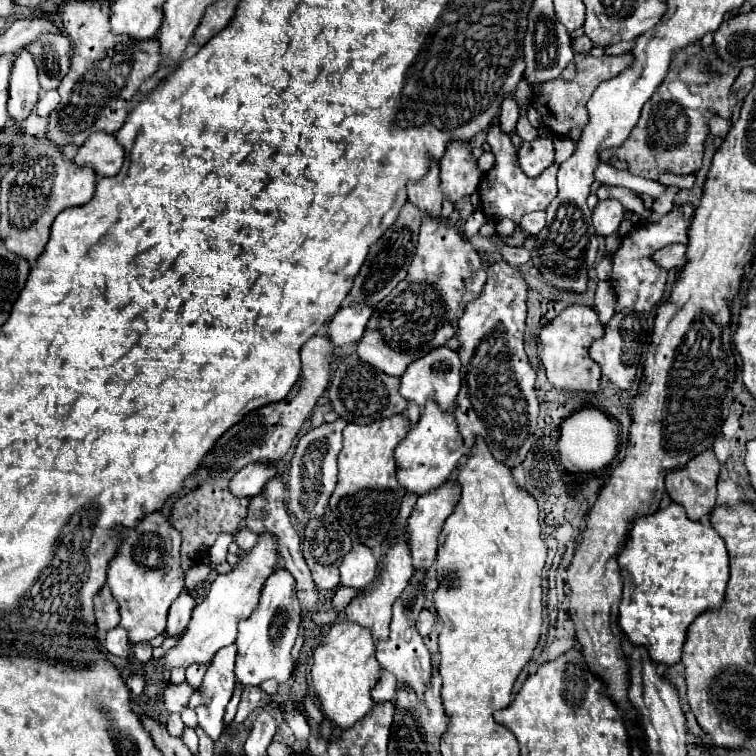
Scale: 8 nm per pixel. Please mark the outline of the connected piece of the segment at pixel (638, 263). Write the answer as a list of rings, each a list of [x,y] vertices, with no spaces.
[[[684,202],[682,206],[672,208],[664,218],[656,222],[642,222],[634,230],[622,236],[622,244],[618,252],[612,256],[612,276],[610,284],[616,290],[616,310],[632,308],[640,312],[650,312],[664,294],[668,270],[660,268],[654,262],[654,252],[668,246],[668,244],[686,244],[688,242],[688,222],[694,214],[694,206],[690,202]]]

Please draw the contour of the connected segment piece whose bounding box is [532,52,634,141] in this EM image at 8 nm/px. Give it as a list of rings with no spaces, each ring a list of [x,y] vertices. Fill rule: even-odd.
[[[574,54],[574,64],[576,64],[576,76],[566,80],[566,78],[556,78],[550,82],[544,82],[540,92],[534,94],[532,102],[534,108],[540,114],[540,122],[554,134],[563,134],[566,137],[577,141],[583,128],[588,122],[588,112],[586,112],[586,102],[591,98],[594,90],[600,82],[610,80],[614,76],[618,76],[618,72],[622,72],[624,68],[628,68],[632,64],[634,56],[630,54],[622,54],[622,56],[590,56],[590,54]]]

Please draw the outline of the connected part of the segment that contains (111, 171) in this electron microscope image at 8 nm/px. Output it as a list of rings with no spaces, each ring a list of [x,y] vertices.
[[[94,132],[80,146],[74,162],[82,166],[94,166],[98,178],[116,176],[124,162],[124,148],[118,144],[114,134]]]

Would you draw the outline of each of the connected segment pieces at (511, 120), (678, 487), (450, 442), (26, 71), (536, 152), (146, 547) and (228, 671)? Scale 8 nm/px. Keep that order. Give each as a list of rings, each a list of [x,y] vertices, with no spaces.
[[[514,92],[502,102],[502,110],[500,110],[500,126],[504,132],[512,132],[516,128],[516,120],[518,120],[518,108],[516,108],[516,98]]]
[[[712,450],[692,458],[682,470],[674,470],[666,476],[666,492],[672,502],[686,508],[692,520],[706,516],[716,504],[716,482],[720,464]]]
[[[432,398],[426,402],[426,408],[416,426],[406,434],[406,438],[396,446],[396,466],[398,466],[398,480],[406,486],[408,492],[426,494],[432,488],[442,486],[452,470],[458,466],[462,456],[466,454],[462,444],[462,434],[458,432],[458,422],[450,410],[442,410],[438,402]]]
[[[22,52],[14,60],[14,70],[10,76],[8,114],[14,122],[24,122],[30,116],[34,104],[38,102],[38,92],[40,92],[38,70],[30,54]]]
[[[536,138],[532,142],[522,142],[518,152],[518,164],[526,176],[542,174],[550,164],[554,164],[554,144],[552,138]]]
[[[154,512],[140,520],[136,530],[126,530],[126,538],[122,540],[116,558],[110,562],[106,586],[120,604],[120,626],[126,628],[130,644],[150,642],[166,632],[168,608],[184,588],[180,542],[180,532],[168,522],[168,518]]]
[[[226,646],[218,650],[212,658],[212,664],[200,684],[202,704],[196,708],[198,724],[214,742],[220,738],[224,730],[224,710],[234,692],[234,658],[236,646]]]

